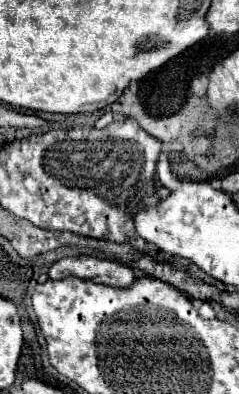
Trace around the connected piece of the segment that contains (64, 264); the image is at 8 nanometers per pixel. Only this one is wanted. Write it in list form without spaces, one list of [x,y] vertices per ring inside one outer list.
[[[86,255],[58,259],[50,267],[48,275],[50,279],[64,279],[68,275],[76,275],[110,287],[130,287],[136,281],[134,271],[130,267],[116,261],[106,261],[106,259],[86,257]]]

